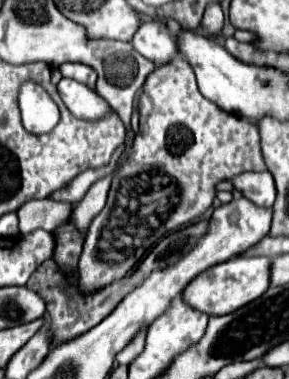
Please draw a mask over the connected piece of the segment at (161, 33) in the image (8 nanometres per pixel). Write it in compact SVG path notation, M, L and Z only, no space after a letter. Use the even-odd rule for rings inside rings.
M162 21L142 23L138 35L134 35L132 39L132 45L140 55L150 59L156 67L170 63L178 55L176 39L168 29L168 25Z

